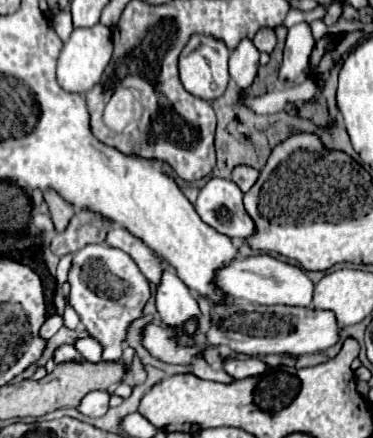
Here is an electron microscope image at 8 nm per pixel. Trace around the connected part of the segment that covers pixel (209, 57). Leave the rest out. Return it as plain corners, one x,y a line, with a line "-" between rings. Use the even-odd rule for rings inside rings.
193,35
179,55
179,77
183,87
205,101
215,101
223,95
229,83
229,49
223,41
205,35

